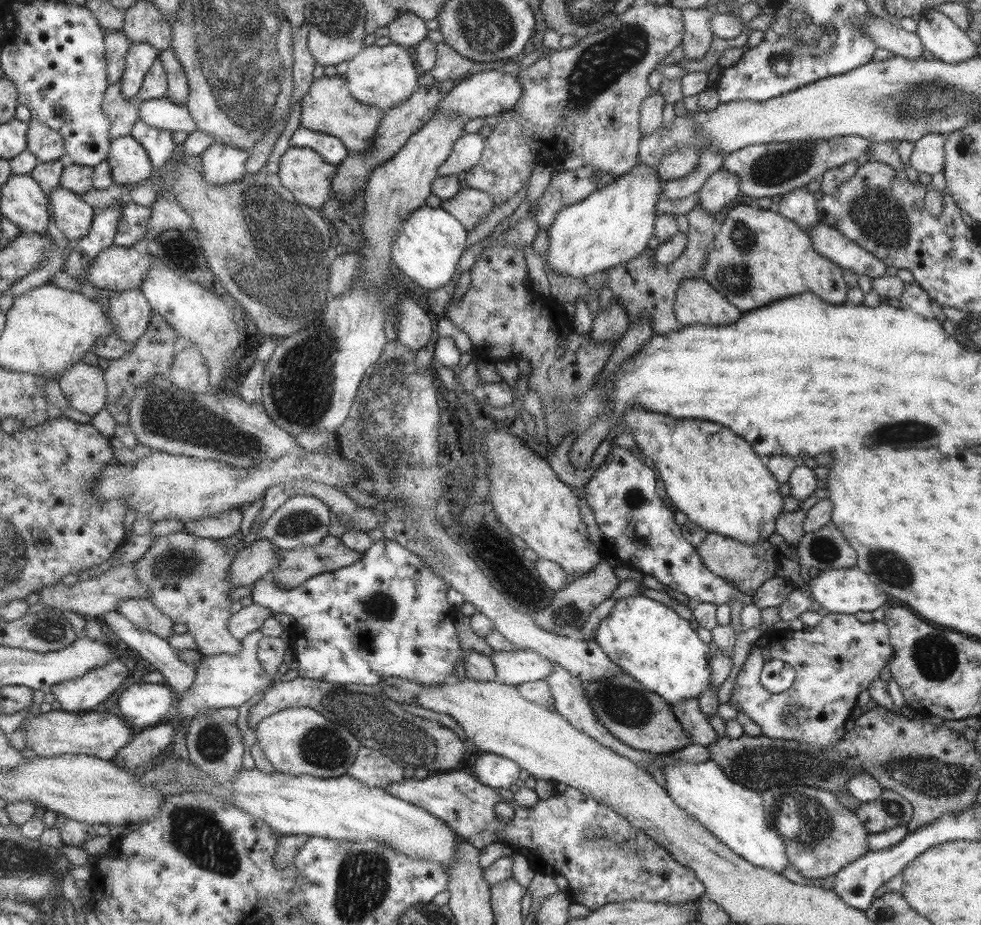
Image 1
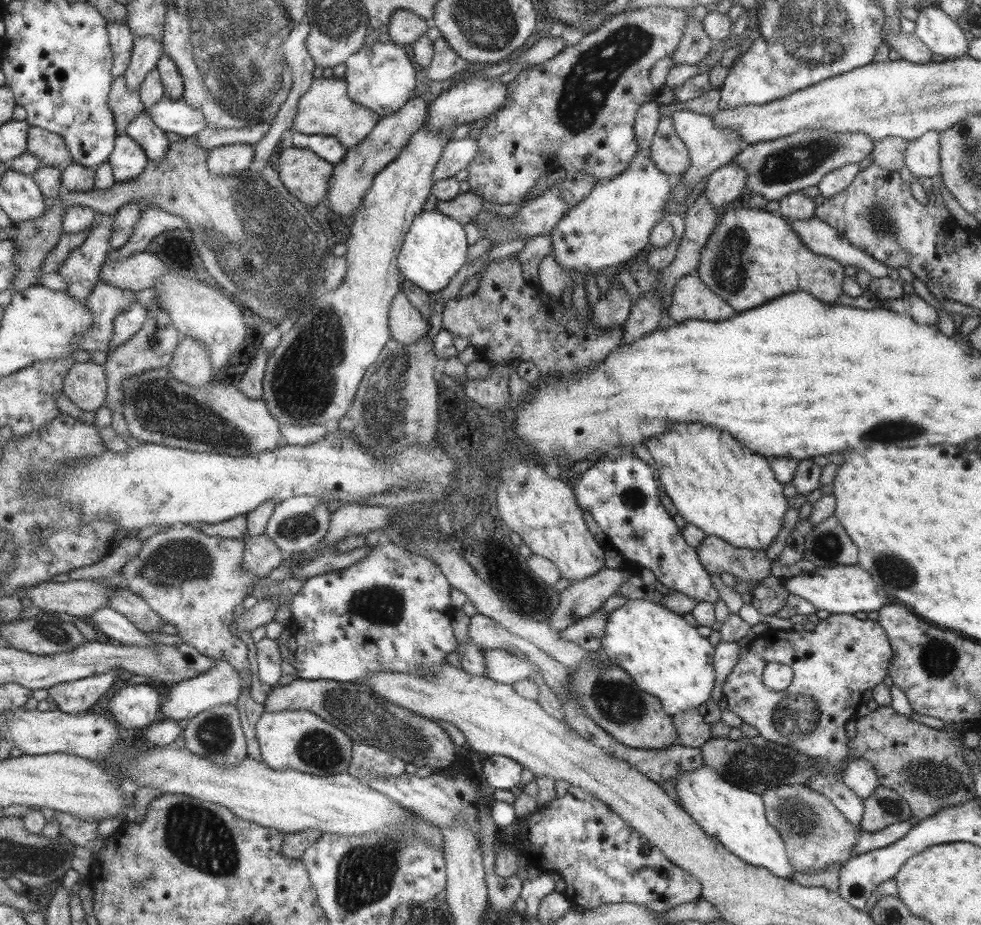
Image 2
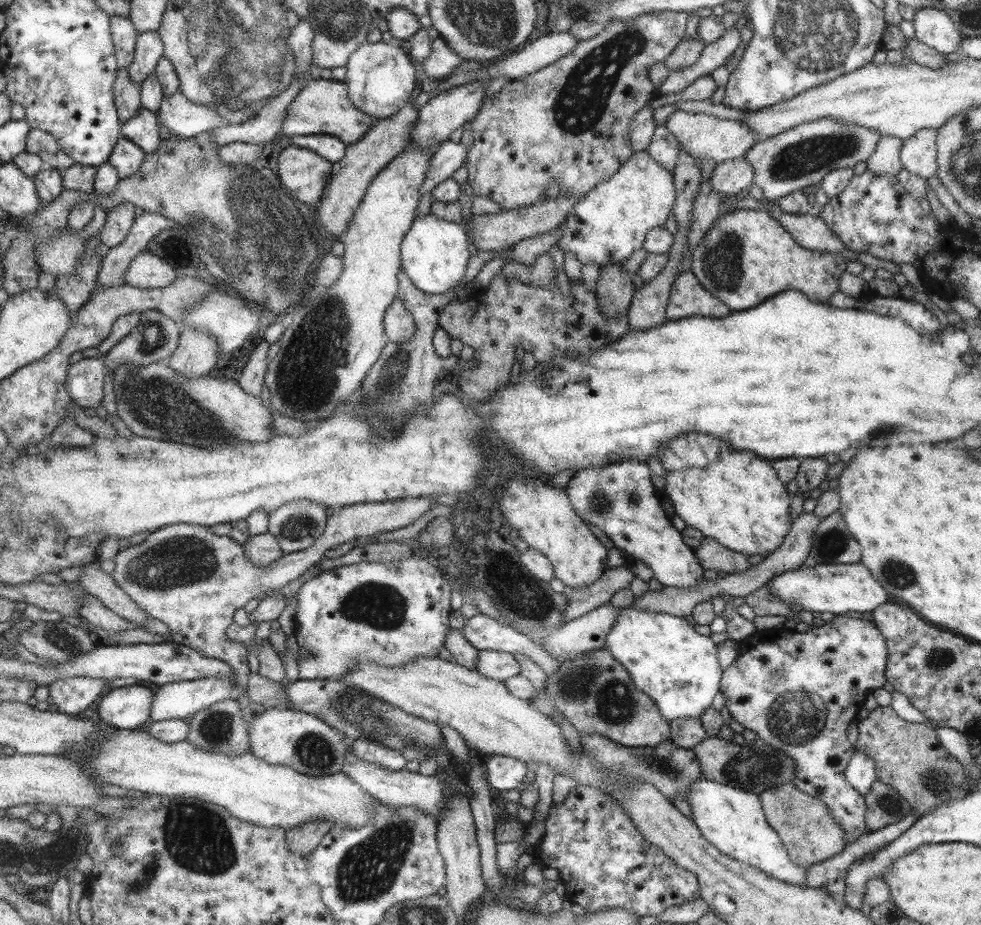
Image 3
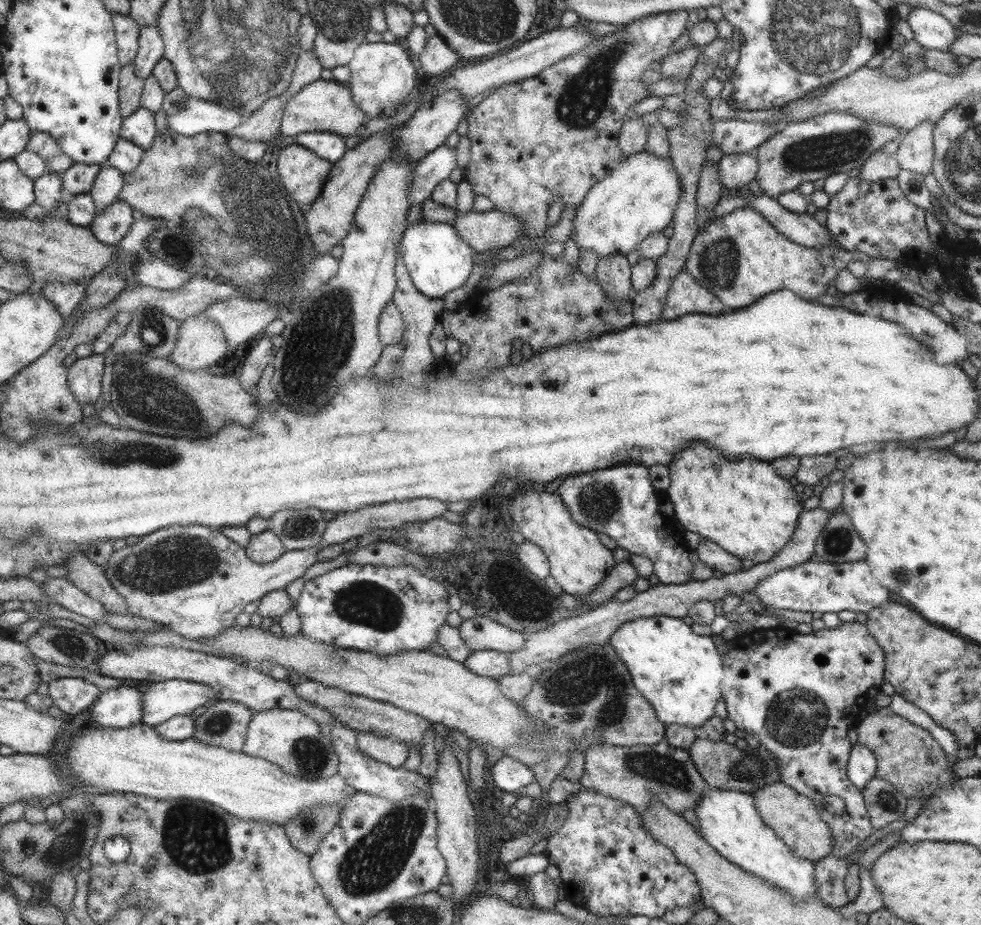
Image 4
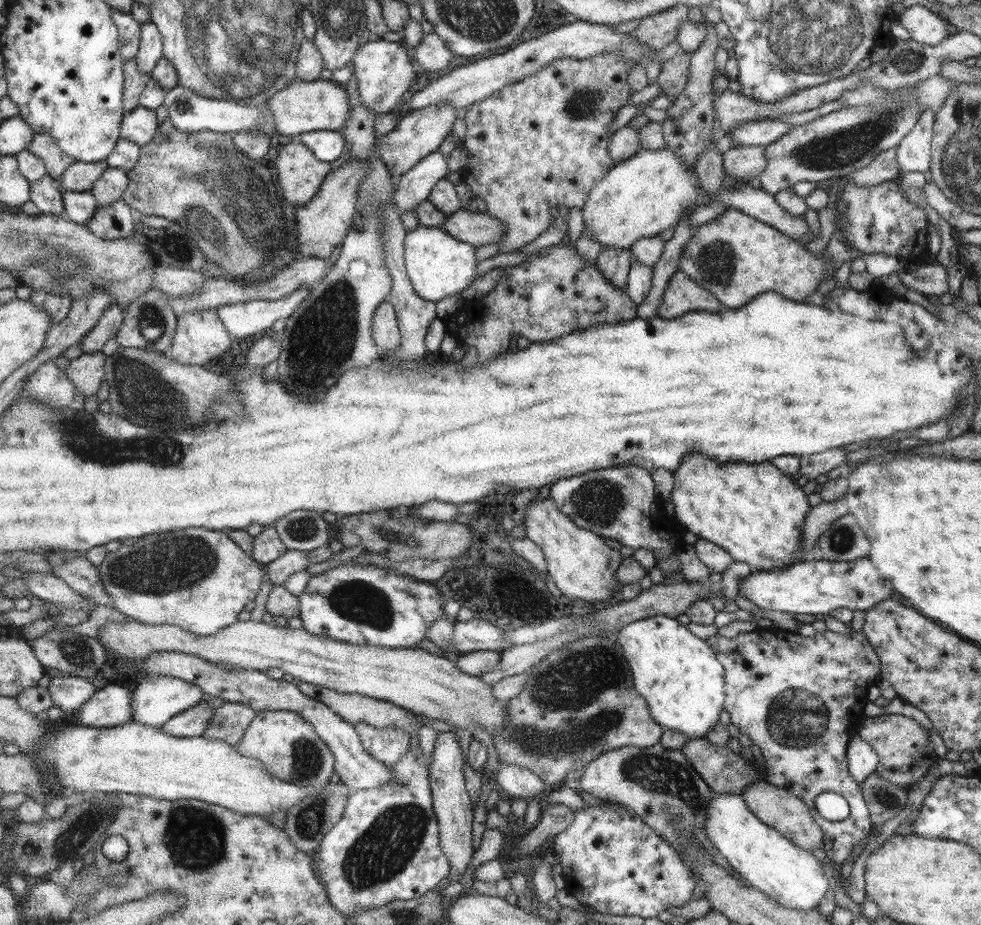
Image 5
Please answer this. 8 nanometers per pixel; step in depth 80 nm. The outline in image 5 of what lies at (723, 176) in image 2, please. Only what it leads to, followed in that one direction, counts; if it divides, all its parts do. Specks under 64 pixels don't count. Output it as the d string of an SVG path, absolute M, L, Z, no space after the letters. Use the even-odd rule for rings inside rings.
M739 146L722 153L723 174L728 179L747 182L763 173L765 156L761 146Z

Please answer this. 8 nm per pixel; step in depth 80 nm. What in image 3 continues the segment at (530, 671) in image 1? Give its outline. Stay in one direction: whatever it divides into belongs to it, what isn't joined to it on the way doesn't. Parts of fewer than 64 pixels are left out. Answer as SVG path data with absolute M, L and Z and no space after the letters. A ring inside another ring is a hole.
M479 650L475 670L483 677L503 682L511 676L519 675L519 664L510 653Z

